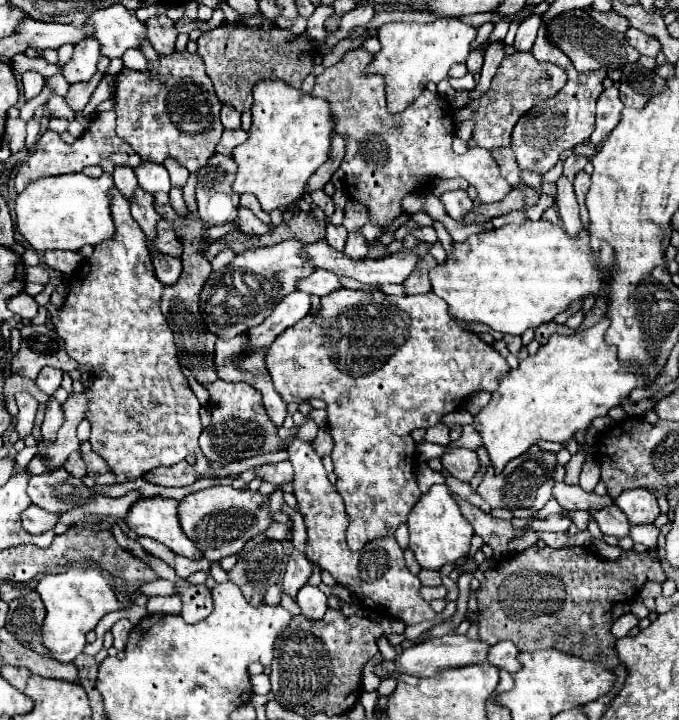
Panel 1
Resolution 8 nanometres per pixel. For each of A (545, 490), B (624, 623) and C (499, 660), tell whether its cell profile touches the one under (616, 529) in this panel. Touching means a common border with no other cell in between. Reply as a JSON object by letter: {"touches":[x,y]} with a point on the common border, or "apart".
{"A":"apart","B":"apart","C":"apart"}

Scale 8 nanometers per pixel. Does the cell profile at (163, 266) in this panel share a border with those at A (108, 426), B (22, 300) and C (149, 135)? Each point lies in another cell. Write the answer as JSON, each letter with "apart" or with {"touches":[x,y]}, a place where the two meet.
{"A":{"touches":[154,273]},"B":"apart","C":"apart"}

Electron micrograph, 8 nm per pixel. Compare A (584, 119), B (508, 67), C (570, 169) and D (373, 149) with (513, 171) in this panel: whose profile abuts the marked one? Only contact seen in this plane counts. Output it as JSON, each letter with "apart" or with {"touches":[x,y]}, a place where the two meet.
{"A":{"touches":[515,158]},"B":{"touches":[500,147]},"C":"apart","D":{"touches":[500,172]}}

